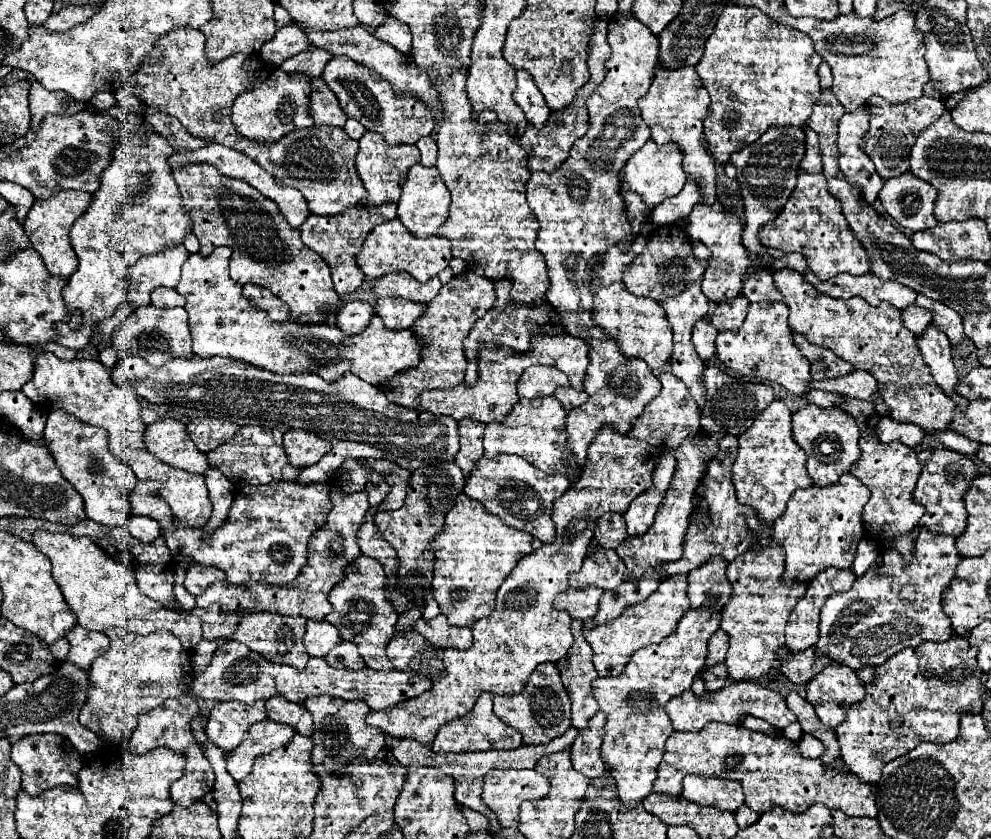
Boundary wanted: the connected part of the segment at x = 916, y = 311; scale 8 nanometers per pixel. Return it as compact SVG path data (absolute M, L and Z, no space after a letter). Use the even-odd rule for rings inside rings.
M909 305L909 309L903 309L901 319L907 329L911 329L915 335L921 335L921 331L931 323L933 317L927 309L921 309L919 305Z

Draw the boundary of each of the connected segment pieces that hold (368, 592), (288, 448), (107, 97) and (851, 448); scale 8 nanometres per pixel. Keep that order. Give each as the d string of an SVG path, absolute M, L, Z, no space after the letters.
M359 555L355 561L349 563L349 567L345 567L345 579L331 589L329 603L333 605L333 611L325 619L337 627L343 639L353 641L359 647L365 665L377 671L393 669L385 653L385 645L395 633L397 611L387 597L387 577L383 565L373 557Z
M289 429L283 435L283 447L289 463L295 469L315 465L331 449L329 441L323 441L321 437L305 429Z
M101 91L101 93L93 95L93 99L91 99L91 105L93 105L97 111L107 111L107 109L113 107L115 103L117 103L117 99L115 99L115 95L113 95L111 91Z
M805 405L793 415L793 439L807 453L807 471L815 485L835 485L843 473L861 457L859 427L853 417L839 409L821 409L817 405Z

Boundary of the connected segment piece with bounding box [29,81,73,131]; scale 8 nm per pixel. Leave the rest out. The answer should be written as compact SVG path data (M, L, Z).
M29 81L29 111L31 111L31 129L37 131L47 113L63 115L73 103L73 97L67 93L47 91L39 81Z

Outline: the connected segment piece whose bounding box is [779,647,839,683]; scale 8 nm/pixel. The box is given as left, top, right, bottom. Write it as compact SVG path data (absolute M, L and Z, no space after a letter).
M809 647L797 655L791 653L787 661L779 667L779 671L785 673L791 683L807 683L817 673L821 673L823 667L829 667L829 665L839 665L839 663L833 661L831 657L817 657L815 647Z

